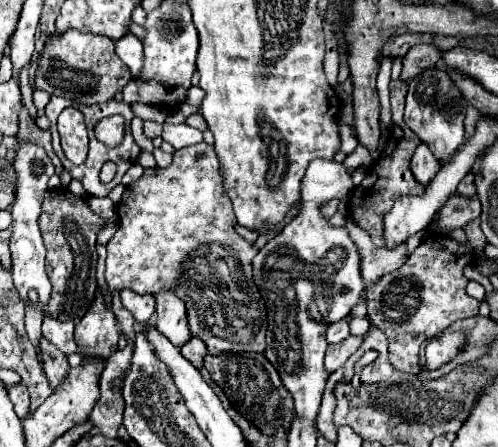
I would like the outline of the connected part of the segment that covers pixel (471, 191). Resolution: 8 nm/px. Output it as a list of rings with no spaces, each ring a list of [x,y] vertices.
[[[469,172],[463,180],[461,180],[457,187],[457,193],[467,197],[471,197],[476,193],[474,174],[472,172]]]

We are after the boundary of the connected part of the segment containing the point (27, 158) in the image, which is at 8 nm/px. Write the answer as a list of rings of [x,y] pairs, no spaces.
[[[19,142],[19,148],[15,150],[15,168],[17,168],[17,200],[11,208],[13,214],[13,228],[11,228],[11,258],[13,258],[13,284],[19,292],[20,298],[27,300],[29,288],[37,288],[39,292],[39,304],[45,308],[49,304],[51,294],[51,282],[45,272],[45,246],[39,232],[39,214],[41,214],[41,202],[43,194],[47,192],[47,180],[55,174],[55,166],[51,164],[49,156],[41,146]]]

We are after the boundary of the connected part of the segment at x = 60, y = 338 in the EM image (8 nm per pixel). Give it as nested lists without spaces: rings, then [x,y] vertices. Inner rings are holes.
[[[45,316],[43,318],[43,336],[47,340],[51,340],[51,344],[55,344],[59,350],[63,350],[63,354],[71,354],[77,352],[77,344],[73,338],[73,322],[59,322],[55,318]]]

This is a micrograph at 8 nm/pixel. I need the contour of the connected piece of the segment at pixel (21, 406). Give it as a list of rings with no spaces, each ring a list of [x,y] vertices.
[[[17,384],[17,386],[7,388],[7,392],[9,392],[11,402],[15,404],[15,414],[19,418],[25,418],[29,414],[29,392],[27,392],[27,388],[23,384]]]

